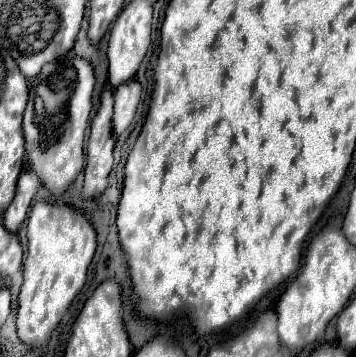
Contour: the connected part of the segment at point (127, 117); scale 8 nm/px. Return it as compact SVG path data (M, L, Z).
M135 79L121 83L113 91L115 97L115 115L113 115L113 133L121 135L133 121L139 99L141 99L141 85Z

